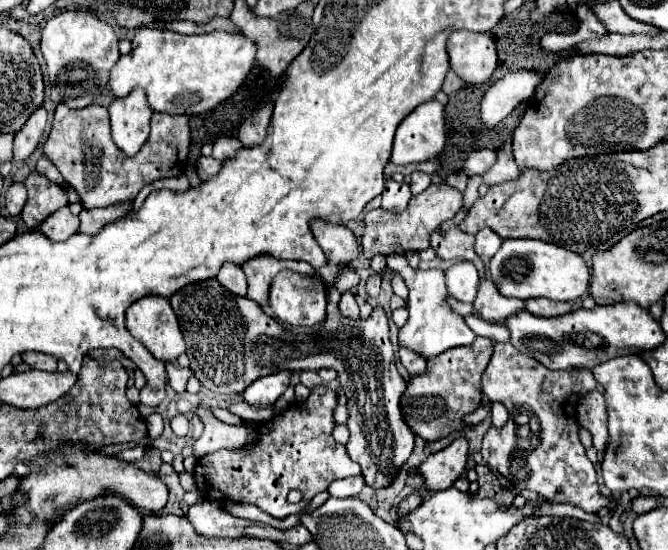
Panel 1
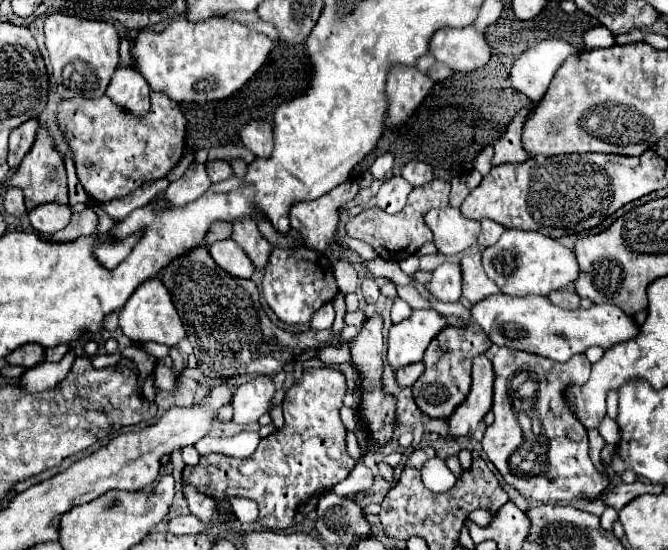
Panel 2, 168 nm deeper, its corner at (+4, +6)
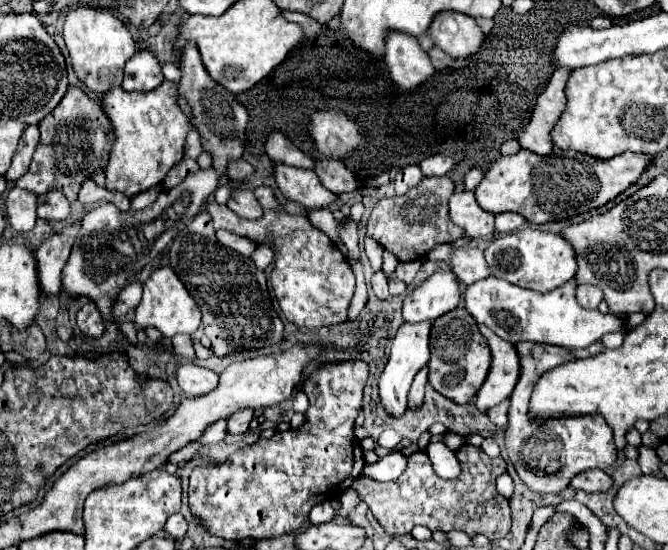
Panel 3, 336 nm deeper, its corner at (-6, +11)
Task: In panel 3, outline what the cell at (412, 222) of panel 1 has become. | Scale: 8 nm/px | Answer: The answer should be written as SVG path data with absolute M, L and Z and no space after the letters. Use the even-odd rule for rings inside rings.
M448 176L422 178L422 182L404 196L382 198L366 224L366 236L374 238L384 250L392 252L400 262L410 262L426 256L434 246L462 238L462 228L454 226L448 214L448 200L454 192L454 182Z

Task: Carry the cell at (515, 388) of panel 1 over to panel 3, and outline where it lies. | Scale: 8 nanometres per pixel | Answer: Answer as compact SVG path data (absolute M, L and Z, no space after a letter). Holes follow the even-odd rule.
M594 342L590 348L554 348L552 344L516 344L520 354L520 380L510 396L510 418L506 428L506 450L516 466L518 476L538 494L556 494L570 484L570 480L590 468L612 472L616 464L616 446L610 426L602 416L564 416L556 420L530 420L528 400L538 378L564 362L594 356L602 352L602 342Z

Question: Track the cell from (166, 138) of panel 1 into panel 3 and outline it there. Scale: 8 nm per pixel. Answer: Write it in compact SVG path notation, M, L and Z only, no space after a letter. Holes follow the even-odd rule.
M164 80L160 88L150 92L126 92L124 88L110 90L102 106L112 122L116 140L106 166L106 188L122 192L124 196L136 196L152 186L158 186L168 170L182 160L182 150L192 122L176 108L176 82Z

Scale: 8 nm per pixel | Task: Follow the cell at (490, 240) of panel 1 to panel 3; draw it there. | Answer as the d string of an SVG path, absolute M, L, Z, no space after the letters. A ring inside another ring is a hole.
M498 214L496 216L496 232L500 234L508 234L514 232L518 228L522 228L522 224L526 224L526 218L520 214Z

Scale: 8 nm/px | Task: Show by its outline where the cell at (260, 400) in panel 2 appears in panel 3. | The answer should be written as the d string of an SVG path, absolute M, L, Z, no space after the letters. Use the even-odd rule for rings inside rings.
M238 410L232 416L226 418L226 434L244 434L248 430L248 424L252 420L252 410Z

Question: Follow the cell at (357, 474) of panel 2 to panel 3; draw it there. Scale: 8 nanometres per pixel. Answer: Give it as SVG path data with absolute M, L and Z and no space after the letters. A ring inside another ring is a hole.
M392 450L388 456L380 458L378 464L366 466L364 476L370 476L374 480L390 482L390 480L396 480L404 472L406 462L408 462L408 458L402 454L402 450Z

